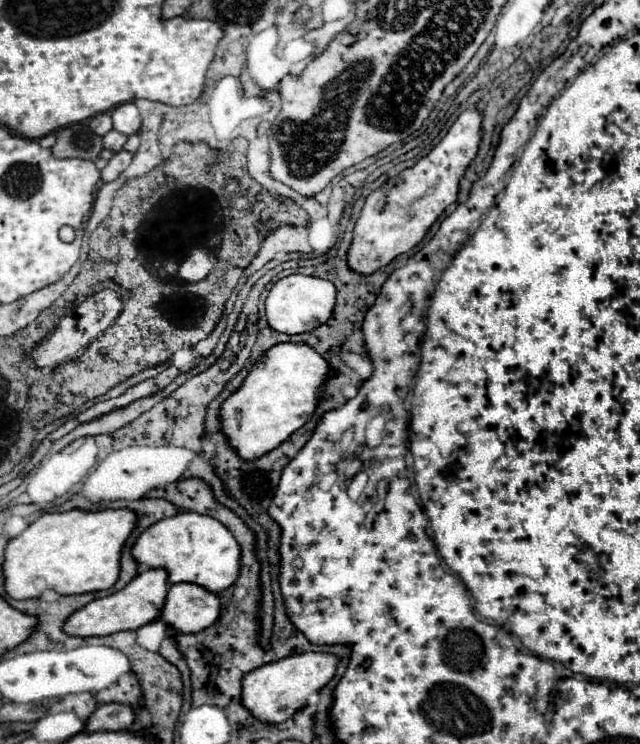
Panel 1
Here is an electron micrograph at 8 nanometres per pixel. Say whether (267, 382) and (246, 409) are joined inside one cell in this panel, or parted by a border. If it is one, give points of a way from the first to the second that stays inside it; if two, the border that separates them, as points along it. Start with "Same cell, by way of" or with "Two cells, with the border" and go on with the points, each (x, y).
Same cell, by way of (254, 394)

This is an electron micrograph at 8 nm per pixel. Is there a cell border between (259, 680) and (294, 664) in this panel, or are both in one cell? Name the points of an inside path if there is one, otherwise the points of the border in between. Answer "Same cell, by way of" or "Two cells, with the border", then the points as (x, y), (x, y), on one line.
Same cell, by way of (276, 672)

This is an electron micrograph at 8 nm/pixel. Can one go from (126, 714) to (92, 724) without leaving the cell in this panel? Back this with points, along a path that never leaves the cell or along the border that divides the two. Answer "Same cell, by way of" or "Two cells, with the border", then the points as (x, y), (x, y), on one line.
Same cell, by way of (110, 722)

